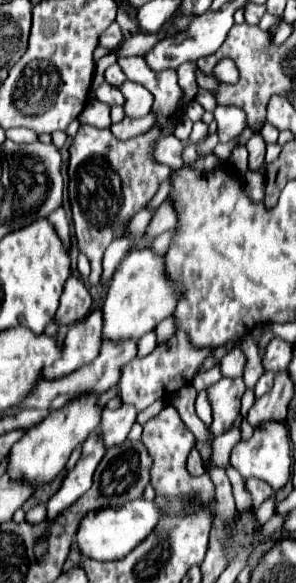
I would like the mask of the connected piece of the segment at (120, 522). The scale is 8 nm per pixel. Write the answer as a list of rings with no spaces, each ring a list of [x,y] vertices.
[[[135,499],[131,503],[121,505],[119,509],[107,507],[99,511],[89,511],[75,533],[75,541],[79,545],[79,551],[87,559],[97,559],[97,561],[113,561],[113,559],[123,559],[131,547],[141,543],[155,527],[155,523],[163,517],[159,507],[155,507],[153,501],[145,499]]]

